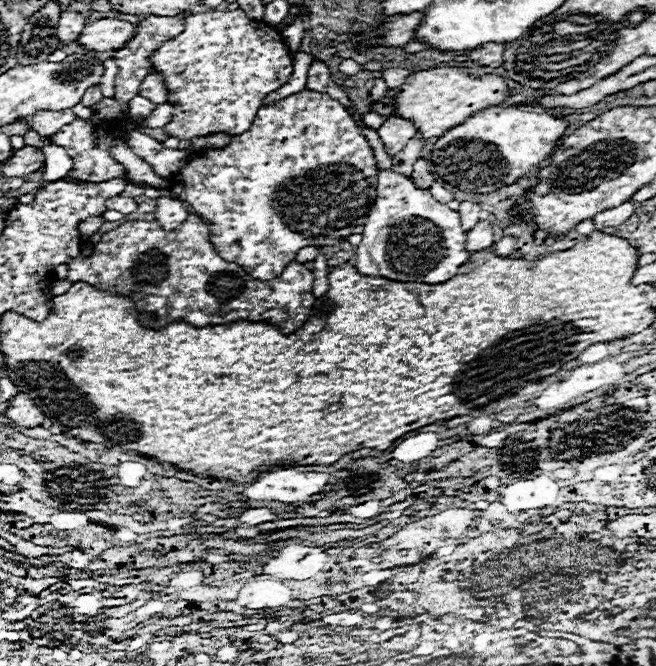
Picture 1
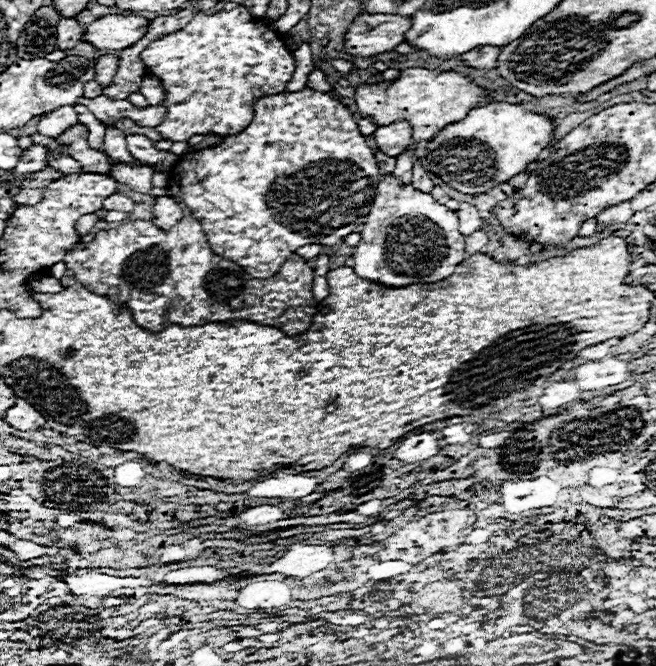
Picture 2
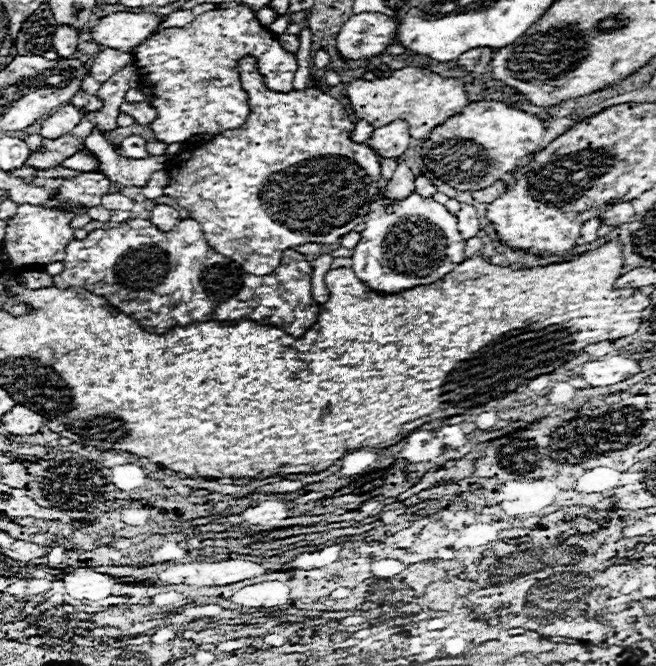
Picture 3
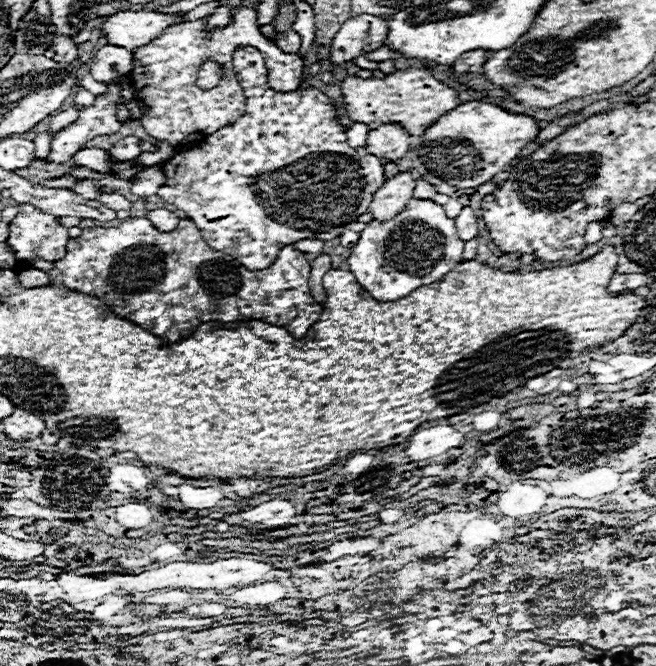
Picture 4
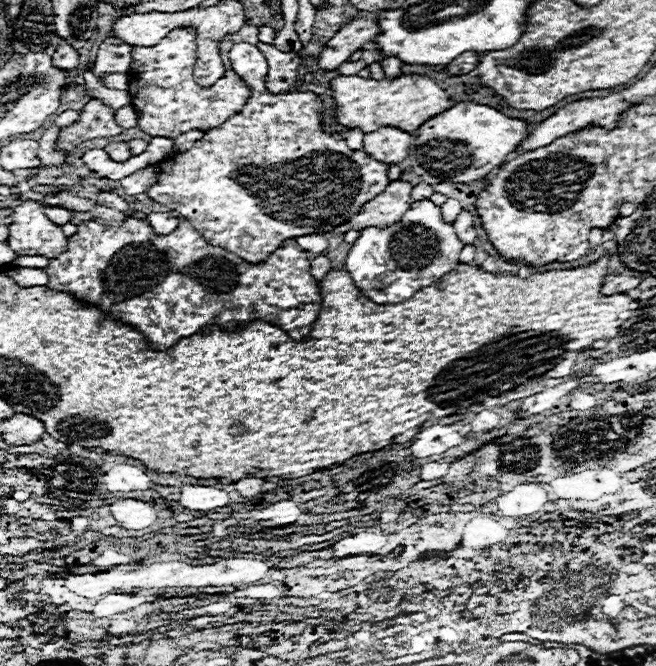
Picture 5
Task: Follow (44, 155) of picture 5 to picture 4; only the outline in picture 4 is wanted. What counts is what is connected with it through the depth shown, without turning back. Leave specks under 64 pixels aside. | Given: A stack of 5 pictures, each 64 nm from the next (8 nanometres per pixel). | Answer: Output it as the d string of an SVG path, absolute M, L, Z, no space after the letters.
M42 132L36 136L34 144L36 144L36 158L38 160L46 160L48 154L50 154L50 142L52 142L52 134L50 132Z

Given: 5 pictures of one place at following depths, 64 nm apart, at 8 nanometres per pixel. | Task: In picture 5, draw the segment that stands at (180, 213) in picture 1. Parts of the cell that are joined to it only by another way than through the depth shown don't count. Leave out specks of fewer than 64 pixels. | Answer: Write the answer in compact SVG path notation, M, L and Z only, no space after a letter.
M152 212L148 216L148 222L154 228L154 232L158 232L158 234L170 234L178 228L178 218L174 218L168 212Z

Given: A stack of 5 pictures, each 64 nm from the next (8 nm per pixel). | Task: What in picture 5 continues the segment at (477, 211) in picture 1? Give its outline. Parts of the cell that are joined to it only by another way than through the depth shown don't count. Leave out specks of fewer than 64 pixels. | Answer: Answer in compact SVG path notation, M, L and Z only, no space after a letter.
M460 212L460 216L454 220L454 228L456 228L456 234L458 238L462 240L462 244L474 244L476 242L476 230L474 230L474 222L472 222L472 216L468 212Z

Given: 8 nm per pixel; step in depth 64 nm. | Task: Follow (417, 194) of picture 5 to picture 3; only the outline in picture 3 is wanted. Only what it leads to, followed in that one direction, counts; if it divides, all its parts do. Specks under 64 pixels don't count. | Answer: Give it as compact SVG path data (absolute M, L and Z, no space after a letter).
M418 174L418 176L416 176L414 186L416 186L416 194L420 194L420 196L424 196L424 198L432 198L432 196L436 194L436 186L434 186L424 174Z

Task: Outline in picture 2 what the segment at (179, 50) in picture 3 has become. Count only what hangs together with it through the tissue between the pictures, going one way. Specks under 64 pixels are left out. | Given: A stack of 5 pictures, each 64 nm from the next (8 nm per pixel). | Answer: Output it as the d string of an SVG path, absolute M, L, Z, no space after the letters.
M236 6L230 12L200 12L190 24L186 24L186 28L166 34L164 38L154 40L150 46L146 46L140 58L146 66L146 74L158 78L164 88L164 100L160 104L166 106L168 112L162 124L156 126L156 132L160 132L164 140L172 142L186 142L194 134L226 136L242 132L252 120L254 100L262 94L284 92L296 70L294 56L284 46L282 36L270 26L252 18L252 14L244 6Z

